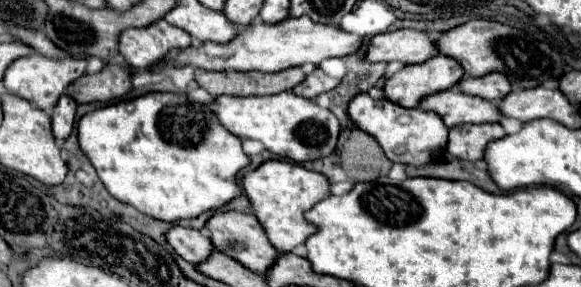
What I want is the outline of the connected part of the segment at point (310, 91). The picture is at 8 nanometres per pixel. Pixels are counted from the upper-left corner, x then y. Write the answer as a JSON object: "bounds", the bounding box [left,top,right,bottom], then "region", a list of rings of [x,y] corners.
{"bounds":[292,68,338,98],"region":[[[314,68],[306,78],[304,78],[304,82],[300,82],[292,92],[296,94],[296,96],[302,96],[302,98],[316,98],[320,92],[328,92],[328,90],[332,90],[332,88],[336,88],[338,86],[338,78],[332,78],[332,76],[328,76],[326,72],[322,72],[320,68]]]}

